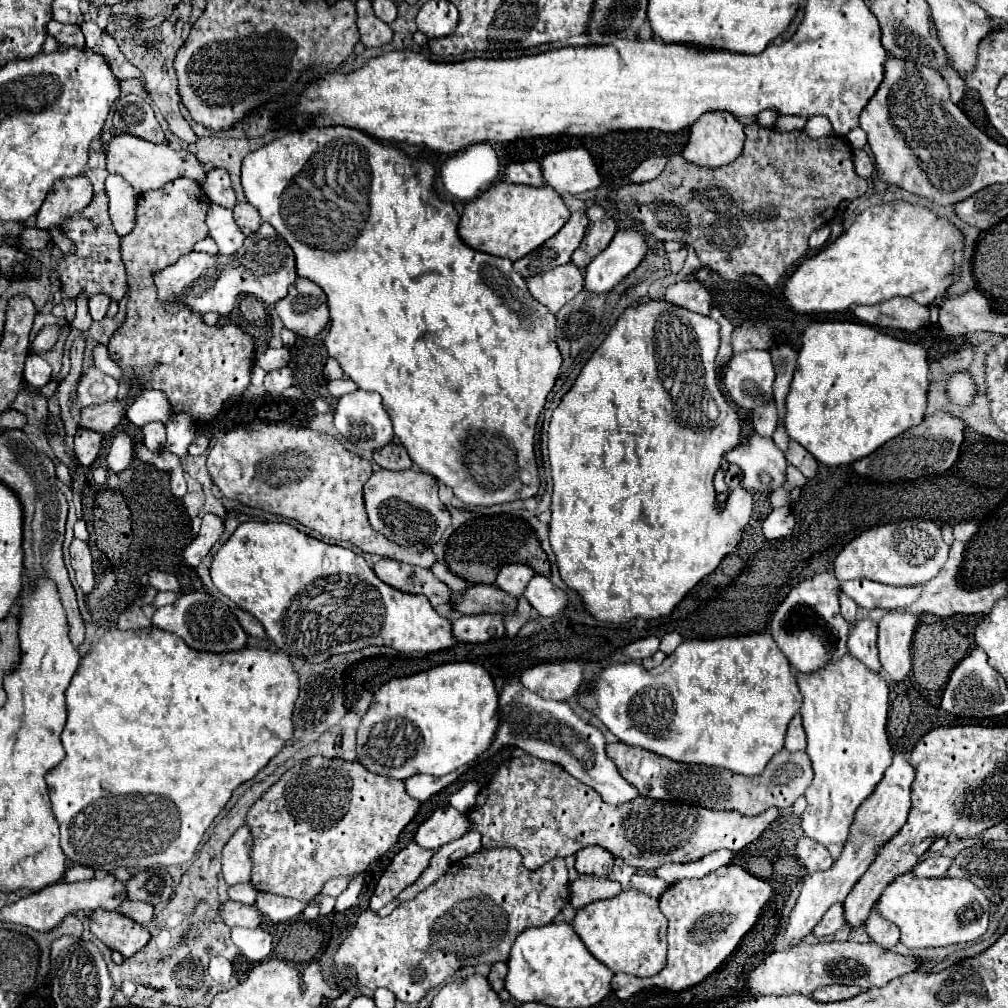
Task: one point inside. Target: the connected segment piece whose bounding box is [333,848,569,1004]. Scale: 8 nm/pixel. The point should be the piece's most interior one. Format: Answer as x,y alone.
473,914

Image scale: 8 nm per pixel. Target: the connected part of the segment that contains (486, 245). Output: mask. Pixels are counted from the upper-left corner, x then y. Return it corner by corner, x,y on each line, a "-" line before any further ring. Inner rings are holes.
503,180
465,204
459,222
459,236
475,250
515,262
517,258
523,258
525,254
541,246
545,240
555,236
567,224
569,216
569,208
553,188
533,188
509,184
507,180

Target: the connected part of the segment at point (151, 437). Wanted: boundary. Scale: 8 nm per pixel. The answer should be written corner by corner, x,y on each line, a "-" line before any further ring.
151,422
151,424
143,426
141,430
145,434
143,442
145,442
145,446
149,450
155,452
155,450
163,448
163,444
165,444
165,424
163,422

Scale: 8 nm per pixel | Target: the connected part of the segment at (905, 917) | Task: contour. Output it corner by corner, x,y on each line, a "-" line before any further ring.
913,872
897,876
879,896
875,912
893,922
907,948
935,948
973,942
985,934
989,902
985,894
965,878
917,878

